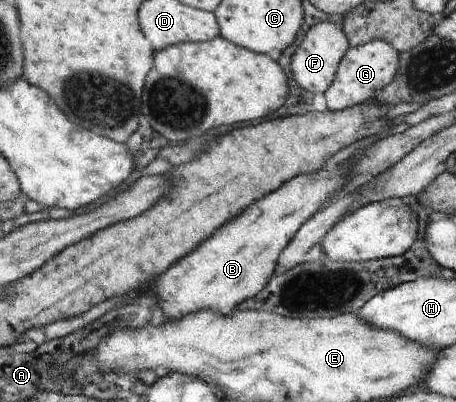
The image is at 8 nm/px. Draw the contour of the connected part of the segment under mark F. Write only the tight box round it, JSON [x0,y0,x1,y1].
[291,22,350,93]

